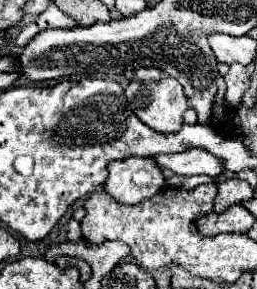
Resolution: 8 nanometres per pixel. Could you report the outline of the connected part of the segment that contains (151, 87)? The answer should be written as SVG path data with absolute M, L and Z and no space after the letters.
M165 76L159 82L131 80L125 96L139 120L155 132L179 132L183 126L183 112L189 108L189 102L175 78Z

